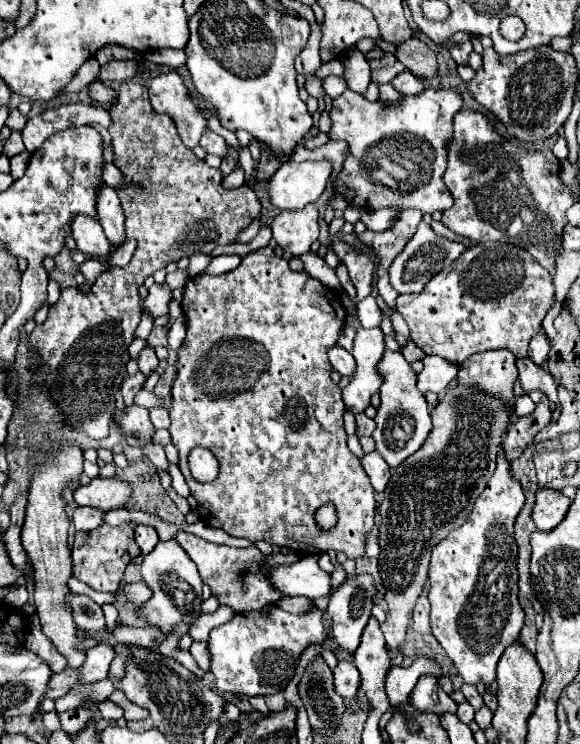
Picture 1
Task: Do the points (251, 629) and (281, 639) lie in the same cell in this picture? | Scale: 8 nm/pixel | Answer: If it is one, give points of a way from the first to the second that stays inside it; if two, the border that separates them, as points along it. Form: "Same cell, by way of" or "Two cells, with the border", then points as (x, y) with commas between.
Same cell, by way of (264, 643)

